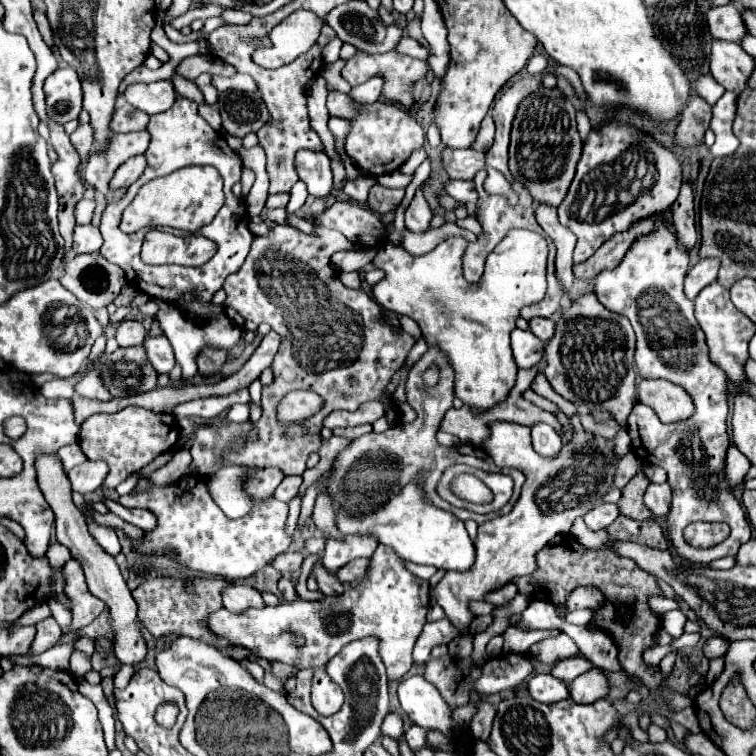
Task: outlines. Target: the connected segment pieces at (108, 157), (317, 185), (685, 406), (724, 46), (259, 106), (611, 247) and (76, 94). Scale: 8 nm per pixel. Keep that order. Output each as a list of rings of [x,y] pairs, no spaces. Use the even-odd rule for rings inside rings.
[[[146,130],[128,132],[128,134],[110,134],[106,140],[106,148],[92,150],[88,156],[88,164],[84,170],[84,180],[100,192],[106,192],[110,178],[116,168],[132,156],[144,154],[150,142],[150,134]]]
[[[302,148],[296,152],[294,166],[296,166],[300,180],[308,186],[308,192],[312,196],[330,194],[332,170],[330,170],[330,158],[324,152]]]
[[[640,380],[638,398],[650,406],[662,424],[682,422],[694,416],[694,402],[682,386],[668,380]]]
[[[714,40],[710,54],[710,74],[726,90],[740,94],[746,88],[746,80],[754,70],[754,58],[748,56],[740,44]]]
[[[228,90],[214,104],[222,116],[222,126],[228,134],[244,138],[248,132],[258,132],[266,120],[266,104],[258,92]]]
[[[640,220],[638,224],[634,224],[634,228],[626,230],[626,232],[618,232],[614,236],[610,236],[606,240],[606,244],[602,244],[586,262],[582,264],[574,264],[574,274],[578,278],[594,278],[598,272],[606,270],[606,268],[616,268],[618,260],[622,260],[626,248],[630,248],[632,240],[638,238],[638,234],[646,234],[650,232],[654,220]]]
[[[64,66],[52,72],[44,82],[46,112],[58,124],[78,118],[82,110],[82,90],[74,68]]]

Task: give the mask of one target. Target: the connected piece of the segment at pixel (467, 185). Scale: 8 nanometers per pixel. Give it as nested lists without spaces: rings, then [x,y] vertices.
[[[450,180],[450,182],[446,184],[446,192],[448,192],[454,200],[458,200],[458,202],[462,202],[462,204],[476,204],[476,202],[478,202],[478,192],[476,192],[476,188],[474,188],[472,182]]]

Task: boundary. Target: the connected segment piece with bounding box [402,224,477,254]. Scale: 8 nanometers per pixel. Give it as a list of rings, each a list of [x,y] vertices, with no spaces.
[[[444,224],[442,228],[426,230],[422,234],[416,234],[408,228],[404,228],[402,230],[402,246],[405,246],[405,250],[410,250],[410,254],[426,254],[434,246],[438,246],[446,236],[452,236],[452,234],[462,234],[470,242],[477,240],[476,234],[468,232],[468,230],[460,230],[456,224]]]

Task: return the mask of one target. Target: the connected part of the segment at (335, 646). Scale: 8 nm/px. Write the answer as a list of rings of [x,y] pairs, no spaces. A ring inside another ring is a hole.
[[[380,544],[370,558],[364,578],[342,596],[324,596],[314,602],[282,602],[276,608],[252,608],[240,616],[222,608],[210,616],[208,624],[218,636],[224,636],[234,644],[242,644],[252,652],[260,652],[266,660],[290,664],[298,670],[312,670],[312,706],[318,714],[330,716],[336,714],[345,701],[341,688],[326,674],[326,664],[330,658],[334,658],[346,644],[364,636],[374,636],[380,640],[378,654],[386,666],[388,680],[402,680],[412,668],[412,648],[426,624],[428,602],[428,582],[408,572],[404,560],[394,552],[394,548]],[[296,636],[304,638],[302,648],[294,646]]]

